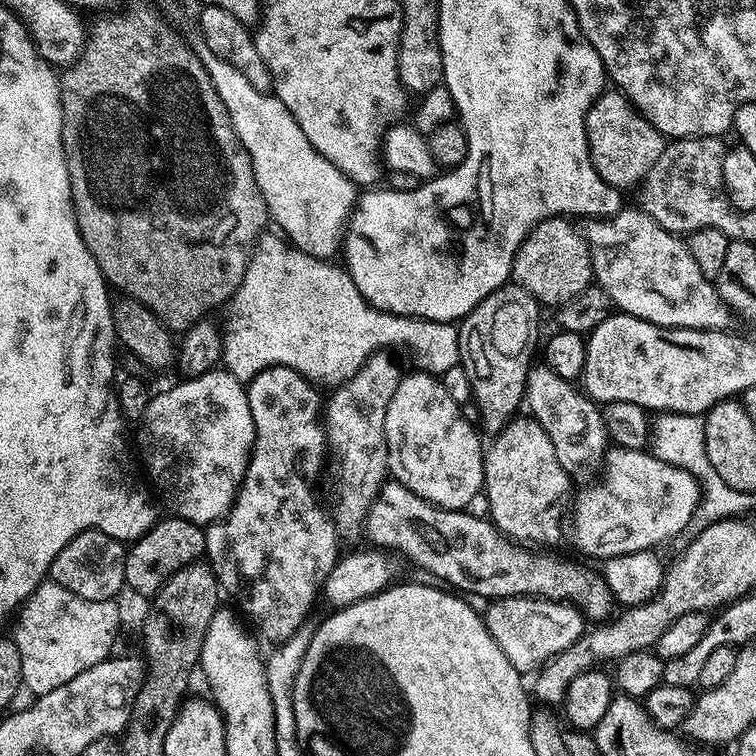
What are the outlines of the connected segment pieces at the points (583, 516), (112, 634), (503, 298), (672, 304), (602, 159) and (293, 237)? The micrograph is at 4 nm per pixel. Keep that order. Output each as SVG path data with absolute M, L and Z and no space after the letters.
M613 447L606 457L606 469L608 473L604 476L604 484L600 484L597 488L588 488L584 493L577 495L574 500L574 516L576 518L574 524L576 526L576 542L581 550L588 556L600 556L599 558L607 558L609 556L617 556L618 554L630 554L631 552L646 552L655 549L655 544L664 544L667 540L672 540L688 523L692 520L692 515L696 512L696 507L700 504L700 492L702 493L702 485L687 467L679 464L664 464L651 451L630 450L629 448Z
M46 578L20 605L15 613L16 629L10 632L10 638L18 646L18 654L22 658L23 687L32 691L33 697L50 694L50 690L58 690L58 686L66 686L70 678L78 678L82 670L90 670L90 666L98 666L98 662L109 659L113 655L112 647L116 644L116 631L120 628L120 608L116 600L87 600L78 598L78 594L70 594L66 586L58 586L50 578Z
M515 282L494 290L469 316L464 317L460 330L460 363L470 378L472 400L479 412L479 427L485 433L502 431L525 403L524 387L528 370L533 367L532 355L537 355L536 324L540 320L541 305L526 289Z
M628 206L621 207L617 216L611 216L606 220L588 220L586 226L586 239L588 241L588 249L592 254L592 275L595 283L602 286L602 290L606 290L606 294L610 294L613 305L625 316L637 316L651 324L657 324L663 328L701 328L707 332L722 332L729 327L728 324L734 320L734 313L724 299L718 294L715 283L709 277L702 274L702 270L698 270L698 262L694 262L694 258L690 254L687 243L677 233L667 232L662 226L658 226L658 222L654 222L654 218L650 218L639 207Z
M605 90L592 103L586 114L586 138L594 170L598 170L607 184L621 190L635 189L644 183L666 143L664 135L640 115L628 97L619 90Z
M196 38L196 41L191 41L190 47L193 52L196 53L197 58L202 62L202 66L206 70L206 74L210 74L210 82L214 82L214 90L218 90L218 98L222 98L222 106L226 106L226 110L230 114L230 122L234 126L234 130L238 134L238 138L242 142L242 146L246 146L246 150L250 154L250 158L252 159L252 165L254 166L254 178L258 182L258 190L262 190L262 198L266 202L266 206L268 207L268 215L270 217L271 223L273 225L277 224L278 227L281 228L279 231L283 233L283 235L286 237L287 241L289 244L292 245L293 248L297 248L298 250L302 250L306 254L310 254L314 258L318 258L319 260L324 260L324 261L331 261L333 259L332 255L339 253L341 251L344 239L346 237L346 229L349 224L349 221L352 219L352 209L355 208L356 202L358 199L358 188L357 185L352 183L352 179L347 176L346 174L342 174L342 170L338 170L338 166L334 166L327 160L326 158L322 158L322 154L318 154L314 150L314 146L310 146L310 138L306 138L306 134L302 134L302 126L298 126L298 122L294 122L294 114L290 114L290 110L286 110L286 106L280 101L279 98L275 96L272 92L259 92L258 90L254 90L254 86L250 86L249 80L246 79L246 77L239 71L239 70L234 70L234 66L230 66L230 62L226 62L222 58L218 58L218 54L214 54L214 50L210 50L210 46L206 46L206 42L203 40L203 38Z

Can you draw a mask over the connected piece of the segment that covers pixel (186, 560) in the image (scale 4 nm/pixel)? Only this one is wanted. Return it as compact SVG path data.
M168 514L165 517L165 520L164 517L157 519L149 532L131 541L126 552L125 585L145 598L155 596L170 577L182 570L182 566L197 563L206 552L205 529L201 525L181 516Z

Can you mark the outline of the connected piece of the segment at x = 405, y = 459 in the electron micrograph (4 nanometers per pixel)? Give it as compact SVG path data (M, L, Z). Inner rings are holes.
M419 370L413 373L401 379L390 406L386 406L384 429L391 479L440 508L467 509L484 487L486 448L480 445L481 433L464 417L461 405L446 394L435 375Z

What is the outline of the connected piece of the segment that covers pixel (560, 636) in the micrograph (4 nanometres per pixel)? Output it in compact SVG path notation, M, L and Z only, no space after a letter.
M501 596L489 604L492 605L483 617L490 638L498 642L498 650L506 654L510 666L521 674L539 672L586 631L585 613L575 604L562 600L546 600L539 596Z

